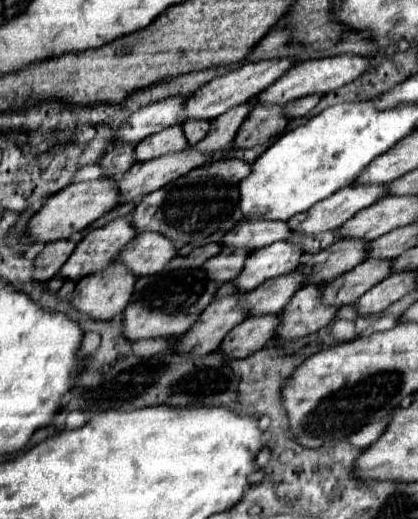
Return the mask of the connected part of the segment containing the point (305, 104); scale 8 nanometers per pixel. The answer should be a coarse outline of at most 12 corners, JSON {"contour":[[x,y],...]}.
{"contour":[[308,95],[284,105],[284,117],[296,119],[308,115],[320,101]]}

